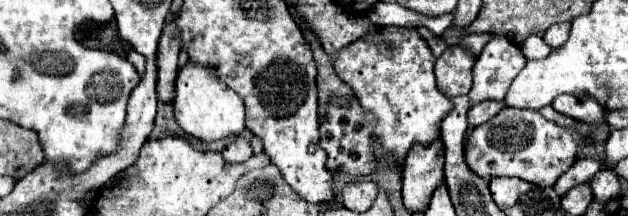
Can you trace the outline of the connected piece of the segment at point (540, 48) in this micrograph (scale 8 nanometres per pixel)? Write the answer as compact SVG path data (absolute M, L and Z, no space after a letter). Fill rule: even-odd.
M531 35L529 39L525 39L527 43L523 43L519 49L527 59L543 59L545 55L549 55L553 51L553 47L549 47L541 37Z

